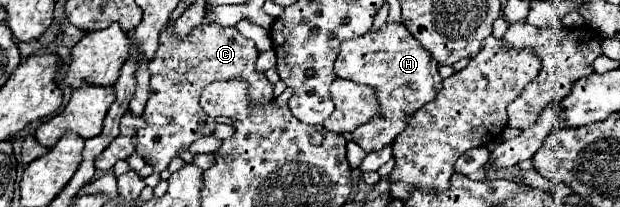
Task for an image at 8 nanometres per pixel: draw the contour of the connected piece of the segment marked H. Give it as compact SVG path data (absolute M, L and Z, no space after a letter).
M385 23L377 31L367 31L361 37L343 41L341 53L335 61L337 77L373 87L380 104L379 113L353 131L353 141L367 153L393 143L393 139L405 129L407 117L433 101L441 91L443 79L437 69L437 61L421 47L403 23Z

